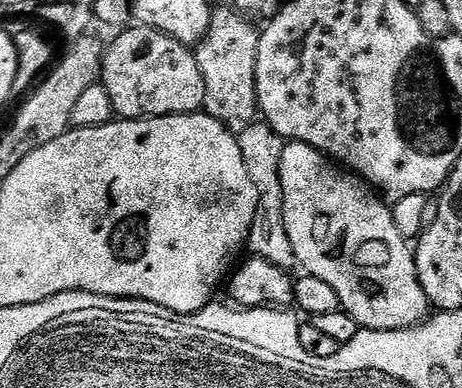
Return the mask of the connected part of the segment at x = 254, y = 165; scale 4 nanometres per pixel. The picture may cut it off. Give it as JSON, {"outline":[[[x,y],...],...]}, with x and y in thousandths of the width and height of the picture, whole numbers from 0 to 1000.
{"outline":[[[571,314],[537,325],[537,335],[513,343],[513,356],[519,397],[528,397],[528,428],[537,428],[537,459],[545,459],[545,479],[554,479],[558,492],[558,539],[537,621],[539,657],[571,665],[571,675],[589,675],[589,686],[634,693],[645,668],[632,644],[632,624],[623,624],[623,590],[615,582],[615,479],[606,479],[606,397],[615,397],[621,363]]]}

